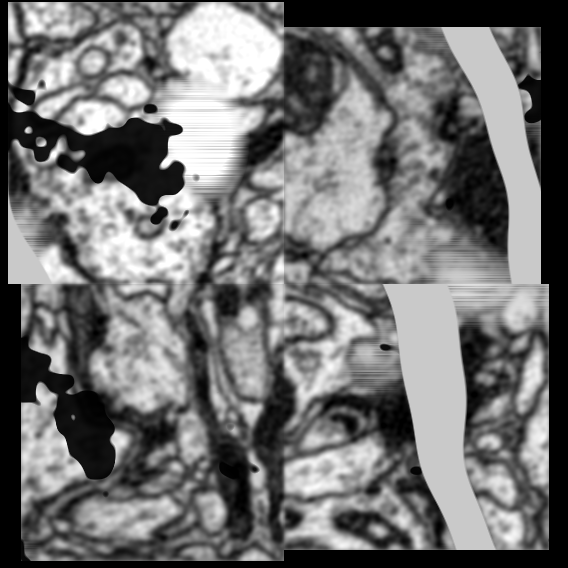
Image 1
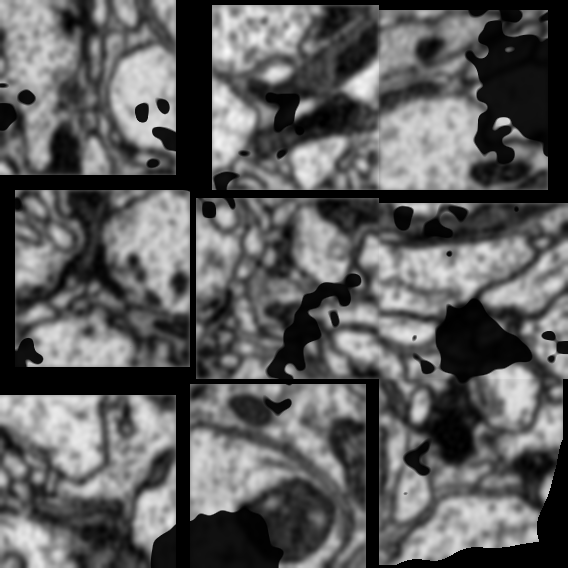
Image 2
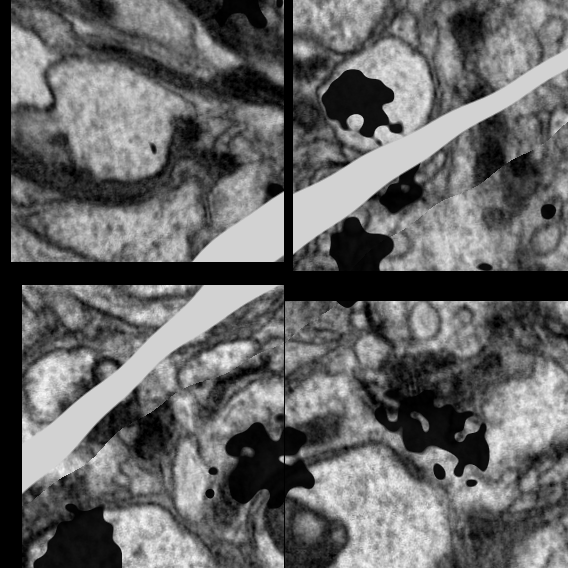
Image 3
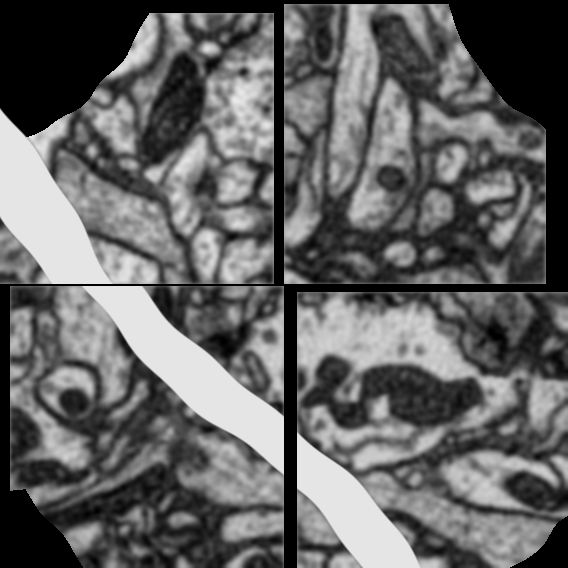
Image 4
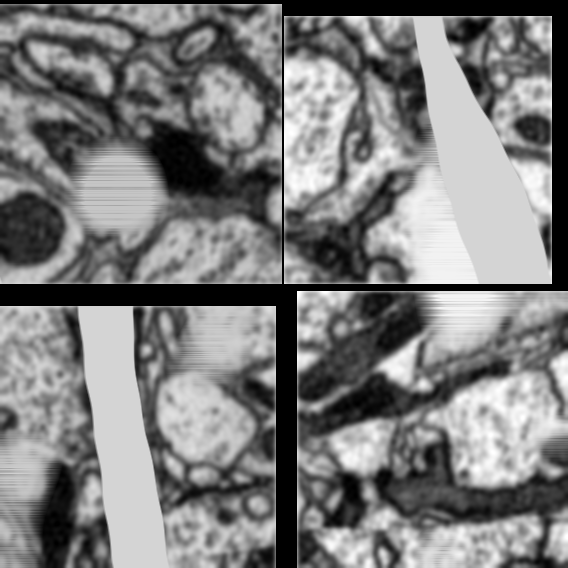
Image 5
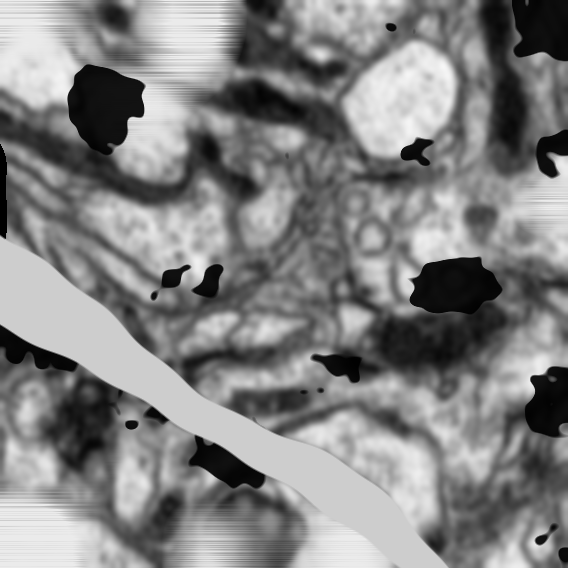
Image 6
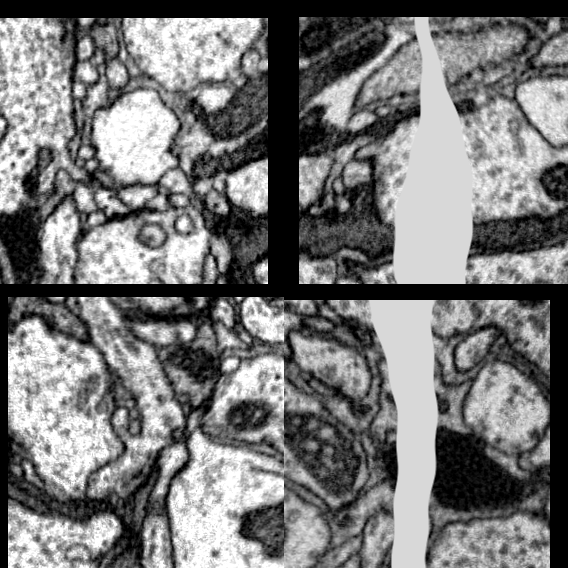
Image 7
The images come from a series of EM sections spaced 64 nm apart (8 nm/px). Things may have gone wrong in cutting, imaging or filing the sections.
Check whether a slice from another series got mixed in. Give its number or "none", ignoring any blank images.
4

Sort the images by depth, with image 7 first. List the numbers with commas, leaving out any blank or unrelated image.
7, 5, 2, 3, 6, 1

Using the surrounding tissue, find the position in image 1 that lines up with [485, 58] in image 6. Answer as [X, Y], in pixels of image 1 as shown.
[280, 114]

